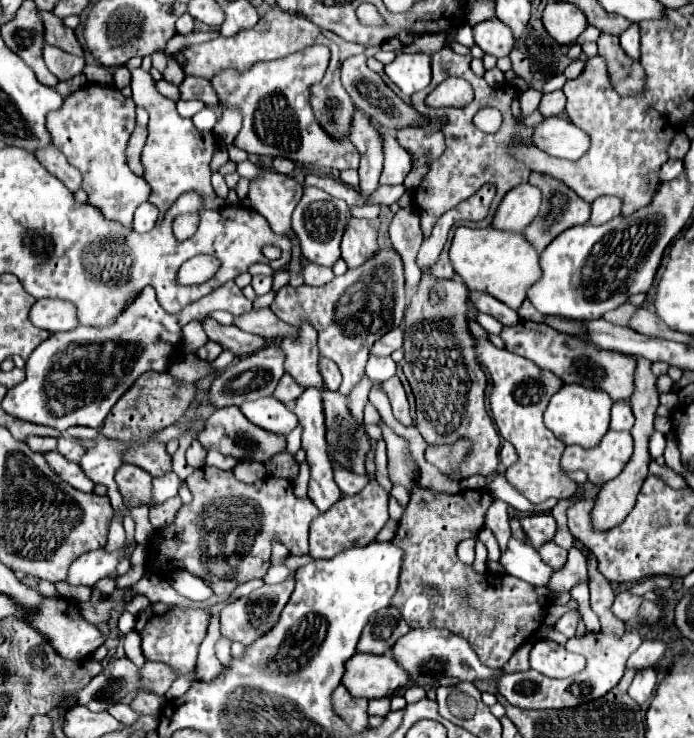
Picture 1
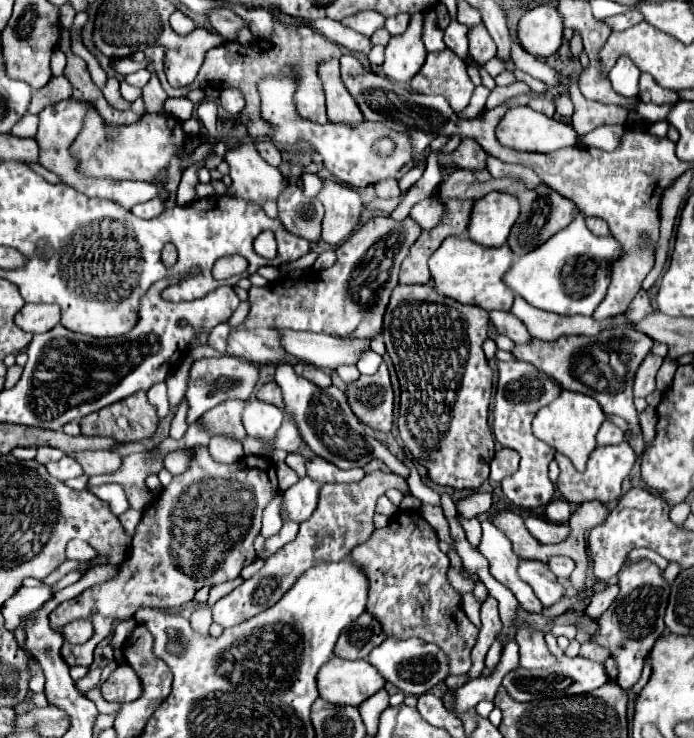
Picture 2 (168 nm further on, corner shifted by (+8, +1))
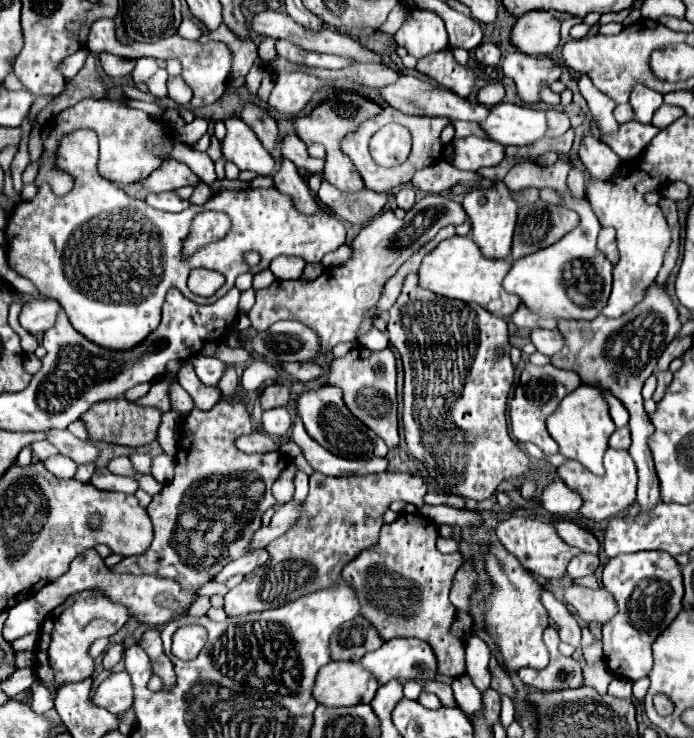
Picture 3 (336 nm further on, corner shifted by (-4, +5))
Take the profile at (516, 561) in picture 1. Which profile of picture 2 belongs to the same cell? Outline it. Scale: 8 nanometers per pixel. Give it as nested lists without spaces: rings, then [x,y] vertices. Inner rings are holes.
[[[520,561],[518,575],[530,583],[544,607],[550,607],[566,597],[566,589],[556,581],[556,575],[552,575],[552,571],[548,571],[548,567],[540,561]]]

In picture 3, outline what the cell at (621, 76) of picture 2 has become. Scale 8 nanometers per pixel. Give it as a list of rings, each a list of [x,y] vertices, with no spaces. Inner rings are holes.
[[[636,83],[632,93],[630,93],[630,105],[634,107],[634,113],[636,113],[636,121],[640,123],[650,123],[654,111],[662,105],[662,95],[646,85],[640,85]]]

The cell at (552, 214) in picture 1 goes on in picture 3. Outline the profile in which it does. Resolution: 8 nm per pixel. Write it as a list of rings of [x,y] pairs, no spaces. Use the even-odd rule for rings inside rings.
[[[540,199],[532,205],[520,207],[512,243],[512,257],[520,259],[544,247],[550,247],[552,243],[562,239],[568,231],[572,231],[576,225],[578,215],[566,209],[564,205]]]

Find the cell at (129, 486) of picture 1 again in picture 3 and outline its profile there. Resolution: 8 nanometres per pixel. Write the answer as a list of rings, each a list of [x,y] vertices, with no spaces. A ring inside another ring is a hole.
[[[68,429],[48,431],[48,441],[54,443],[62,455],[68,455],[76,463],[94,463],[100,455],[100,449],[92,441],[82,441],[74,437]]]

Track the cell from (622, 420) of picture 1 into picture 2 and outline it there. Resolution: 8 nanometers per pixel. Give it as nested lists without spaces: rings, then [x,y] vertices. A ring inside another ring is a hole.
[[[604,421],[604,425],[600,427],[598,435],[596,435],[596,443],[598,445],[618,445],[624,441],[624,433],[610,421]]]

